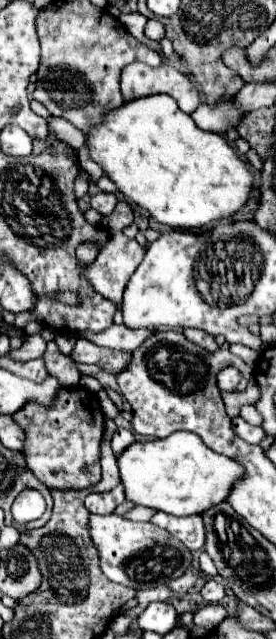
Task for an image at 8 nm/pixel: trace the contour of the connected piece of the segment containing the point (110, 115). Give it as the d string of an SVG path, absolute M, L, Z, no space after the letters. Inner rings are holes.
M150 95L150 97L142 97L142 99L136 99L136 101L124 103L124 105L118 107L116 111L106 111L106 113L104 113L104 121L102 121L100 125L92 127L92 131L90 131L90 157L92 157L96 163L100 163L100 165L104 167L104 173L116 183L118 191L120 191L126 199L138 203L138 205L140 205L142 209L146 209L158 223L162 223L162 225L166 225L166 227L170 227L170 229L178 229L178 231L202 229L202 227L206 227L206 225L212 223L212 221L218 221L218 219L222 219L222 217L230 217L230 215L238 213L238 211L246 205L246 201L248 201L248 197L250 197L250 193L252 193L252 187L254 187L254 175L252 175L252 171L250 171L250 169L246 167L246 163L236 155L236 151L228 145L226 137L222 137L222 135L218 135L218 133L202 131L202 129L190 119L190 115L186 115L186 113L180 111L178 103L176 103L170 95Z

